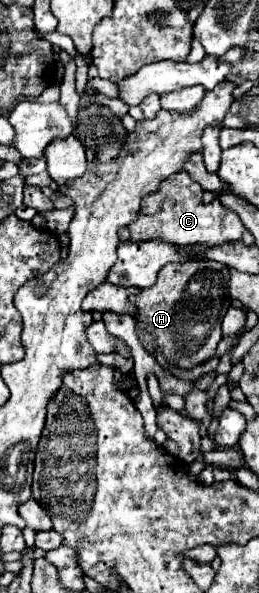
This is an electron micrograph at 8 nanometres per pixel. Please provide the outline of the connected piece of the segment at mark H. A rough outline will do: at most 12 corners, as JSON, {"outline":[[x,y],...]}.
{"outline":[[163,266],[131,296],[143,348],[183,370],[211,358],[229,268]]}

